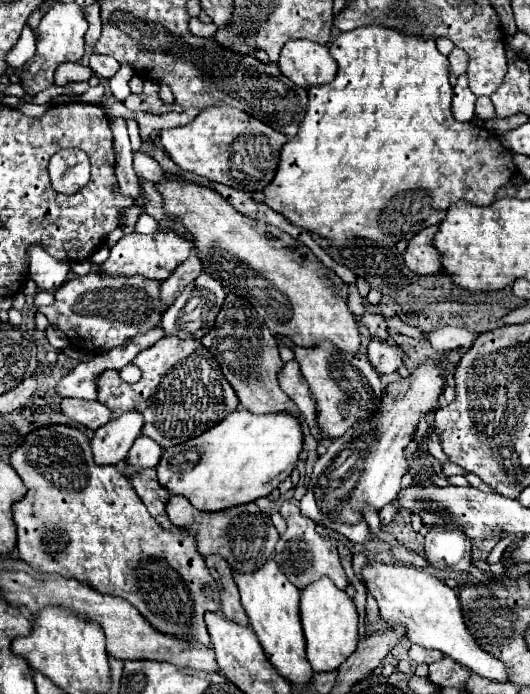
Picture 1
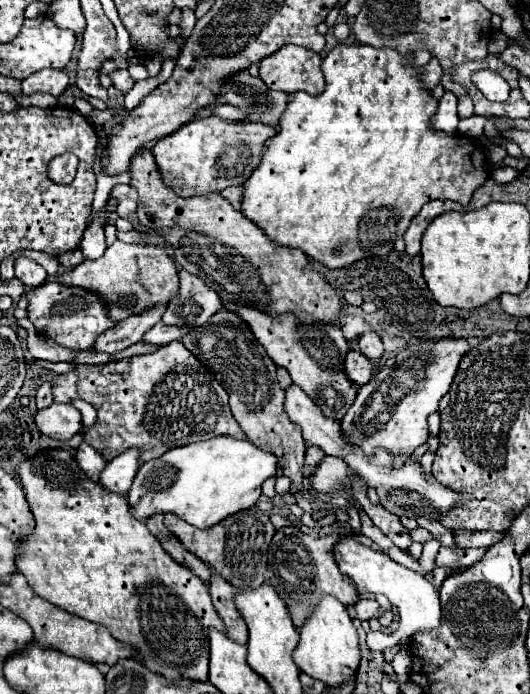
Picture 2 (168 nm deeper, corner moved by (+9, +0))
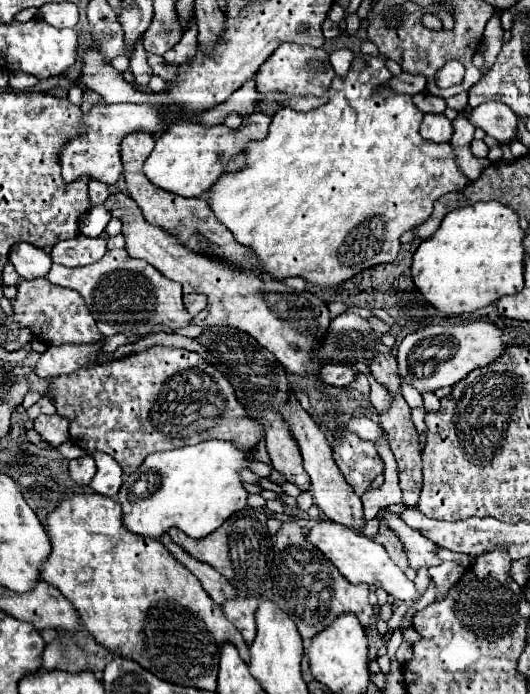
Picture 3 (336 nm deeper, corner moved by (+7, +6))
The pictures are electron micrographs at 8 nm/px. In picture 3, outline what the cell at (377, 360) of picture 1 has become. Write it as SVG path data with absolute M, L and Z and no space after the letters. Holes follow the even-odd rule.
M325 364L321 368L321 382L325 382L325 386L347 386L353 380L355 374L349 364Z

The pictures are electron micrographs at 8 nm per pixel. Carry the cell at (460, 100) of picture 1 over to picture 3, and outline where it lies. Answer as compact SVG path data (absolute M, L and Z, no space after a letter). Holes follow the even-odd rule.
M425 114L421 122L421 136L429 142L449 142L453 126L445 114Z

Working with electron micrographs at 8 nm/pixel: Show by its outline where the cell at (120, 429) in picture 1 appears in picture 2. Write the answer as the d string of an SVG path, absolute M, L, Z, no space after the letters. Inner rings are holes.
M81 442L81 446L77 448L77 454L75 454L79 466L87 472L87 476L93 480L93 482L99 482L99 474L103 472L103 468L107 466L107 460L103 458L103 454L93 448L91 444L87 442Z

